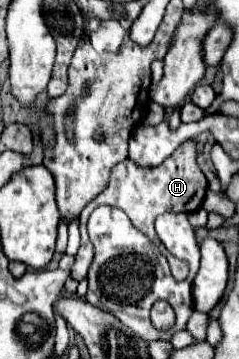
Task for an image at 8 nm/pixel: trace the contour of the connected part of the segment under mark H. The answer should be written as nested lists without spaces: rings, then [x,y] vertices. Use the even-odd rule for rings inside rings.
[[[187,139],[185,143],[181,143],[175,153],[171,157],[167,157],[161,165],[157,167],[141,167],[137,165],[135,161],[131,159],[125,159],[121,161],[119,165],[115,165],[115,169],[111,169],[111,179],[109,179],[109,185],[107,189],[97,197],[93,199],[83,211],[81,211],[81,217],[79,217],[79,229],[81,229],[81,247],[79,247],[79,253],[75,257],[75,263],[71,267],[71,277],[75,281],[83,281],[87,277],[87,271],[89,271],[89,265],[93,261],[93,245],[87,237],[87,219],[91,215],[91,211],[99,205],[113,205],[113,207],[119,207],[121,211],[127,213],[127,217],[131,219],[131,223],[143,231],[157,247],[165,249],[163,243],[159,241],[155,229],[153,229],[153,223],[155,219],[161,215],[161,213],[193,213],[197,211],[201,205],[203,205],[203,199],[205,199],[205,193],[207,193],[207,179],[205,175],[199,171],[197,163],[195,163],[195,155],[197,155],[197,147],[195,147],[195,141],[193,139]]]

